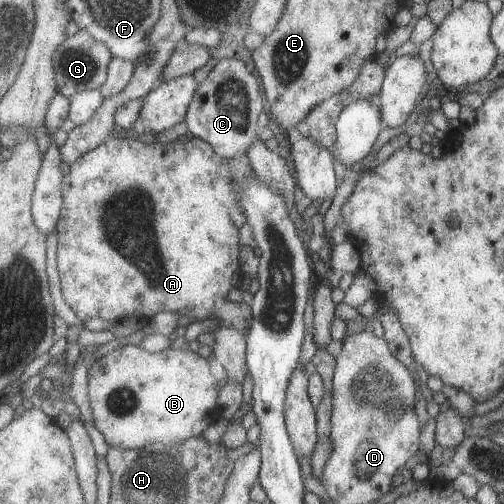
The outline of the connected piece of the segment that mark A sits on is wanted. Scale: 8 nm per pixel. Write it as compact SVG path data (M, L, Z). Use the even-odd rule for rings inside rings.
M111 135L104 143L97 148L86 152L79 160L71 164L69 174L65 175L62 182L64 194L64 207L62 215L58 220L56 228L58 235L57 242L57 268L61 282L62 296L67 305L82 323L89 322L91 318L102 318L107 321L117 321L121 318L133 316L144 322L151 320L159 313L169 311L179 316L193 317L195 321L207 319L217 320L212 331L201 332L195 338L194 347L205 351L208 354L216 346L216 330L222 327L235 329L249 336L254 317L252 308L233 304L227 301L231 292L231 280L235 274L241 273L241 242L239 232L248 224L247 215L244 213L243 205L240 203L240 181L246 177L255 177L256 172L252 167L250 156L245 153L234 159L228 159L215 152L212 144L199 137L193 137L186 143L173 141L172 143L145 143L137 139L121 139L119 136Z

